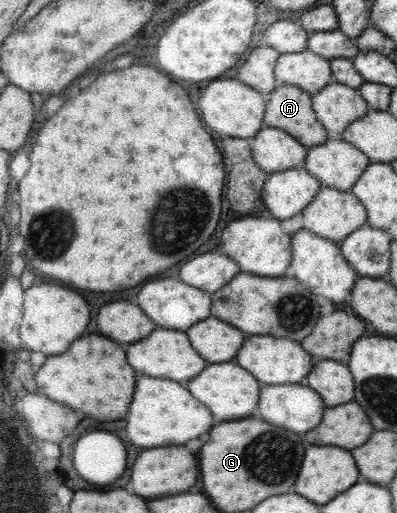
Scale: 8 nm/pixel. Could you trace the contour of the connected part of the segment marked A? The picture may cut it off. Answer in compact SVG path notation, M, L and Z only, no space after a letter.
M278 84L267 95L263 121L291 135L307 149L324 143L326 130L311 107L311 94L296 86Z

